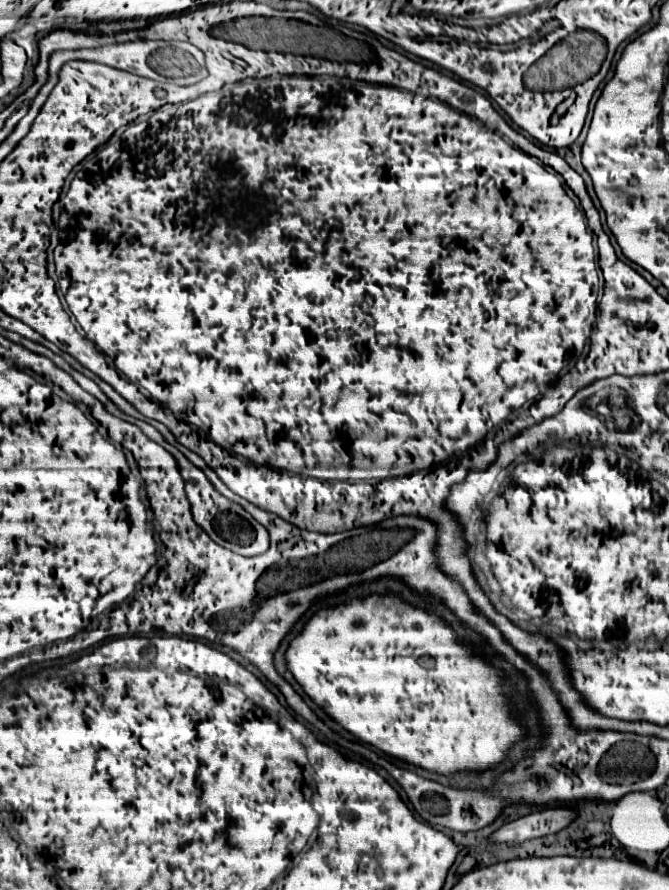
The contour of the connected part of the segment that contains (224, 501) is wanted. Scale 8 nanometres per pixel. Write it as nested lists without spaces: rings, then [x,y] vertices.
[[[141,421],[141,431],[143,431],[149,439],[153,439],[153,441],[159,443],[161,447],[165,447],[165,449],[177,459],[179,469],[181,469],[181,477],[183,477],[183,481],[185,481],[187,497],[189,497],[189,501],[191,501],[193,519],[197,521],[197,525],[201,525],[201,527],[209,533],[209,537],[211,537],[215,543],[219,543],[221,547],[225,547],[225,549],[229,549],[229,551],[233,551],[233,553],[245,555],[245,557],[255,557],[255,555],[261,555],[261,553],[265,553],[265,551],[269,549],[269,533],[267,533],[265,527],[261,527],[261,523],[257,523],[239,503],[233,503],[233,501],[229,501],[227,497],[223,497],[223,495],[211,485],[211,481],[205,477],[205,473],[203,473],[201,469],[197,469],[193,463],[189,463],[189,459],[187,459],[181,451],[177,451],[173,445],[169,445],[155,427],[151,427],[149,423]]]

